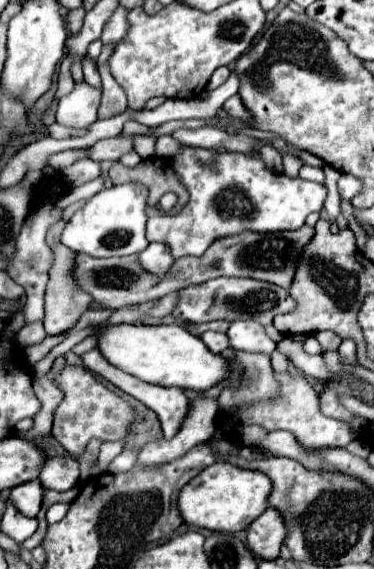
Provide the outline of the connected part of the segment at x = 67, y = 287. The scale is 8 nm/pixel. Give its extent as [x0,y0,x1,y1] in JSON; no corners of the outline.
[45,220,91,336]

